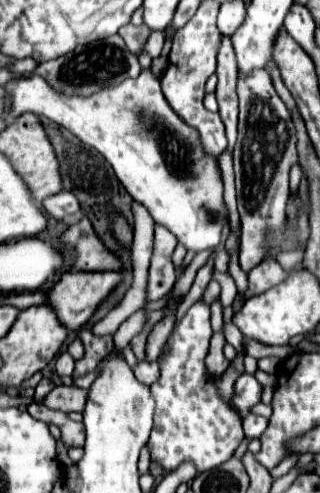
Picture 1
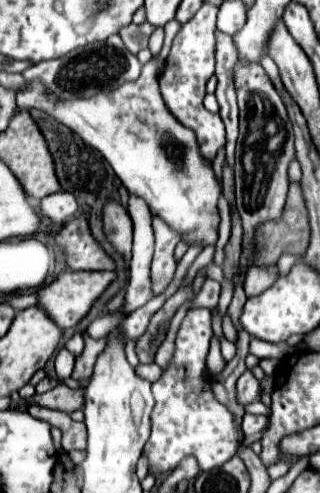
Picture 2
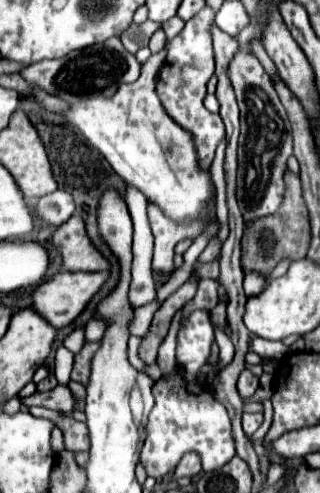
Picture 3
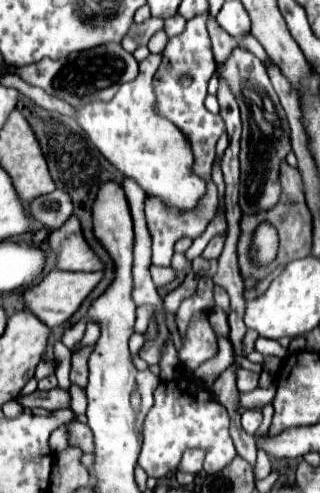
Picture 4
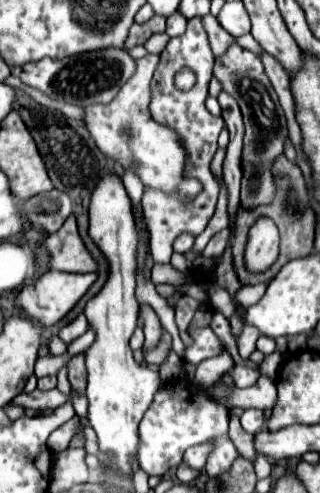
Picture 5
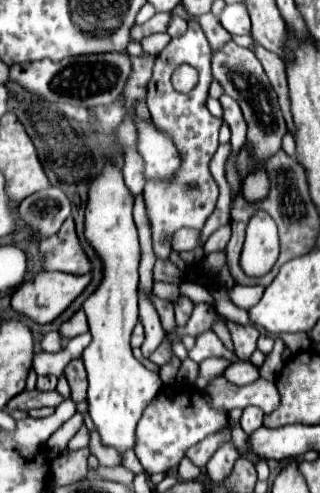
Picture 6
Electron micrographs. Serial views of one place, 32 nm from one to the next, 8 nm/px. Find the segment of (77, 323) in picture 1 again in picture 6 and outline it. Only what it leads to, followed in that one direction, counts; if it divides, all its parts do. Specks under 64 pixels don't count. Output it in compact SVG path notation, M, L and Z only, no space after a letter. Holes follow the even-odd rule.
M40 272L34 276L34 280L24 282L12 296L12 308L20 314L28 316L30 320L38 324L52 324L60 314L64 314L70 304L86 290L86 286L92 282L90 274L84 276L72 276L66 272Z

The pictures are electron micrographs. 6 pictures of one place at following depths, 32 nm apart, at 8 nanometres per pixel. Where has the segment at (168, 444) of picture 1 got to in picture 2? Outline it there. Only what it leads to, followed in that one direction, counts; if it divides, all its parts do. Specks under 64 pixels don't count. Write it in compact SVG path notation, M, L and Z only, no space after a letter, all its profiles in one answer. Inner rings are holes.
M190 308L176 332L174 354L162 370L160 380L152 384L156 406L152 412L152 432L144 452L150 462L150 474L154 476L172 472L186 456L194 456L200 470L212 470L228 462L238 450L240 430L232 418L232 412L216 400L212 384L206 376L210 338L210 310Z

